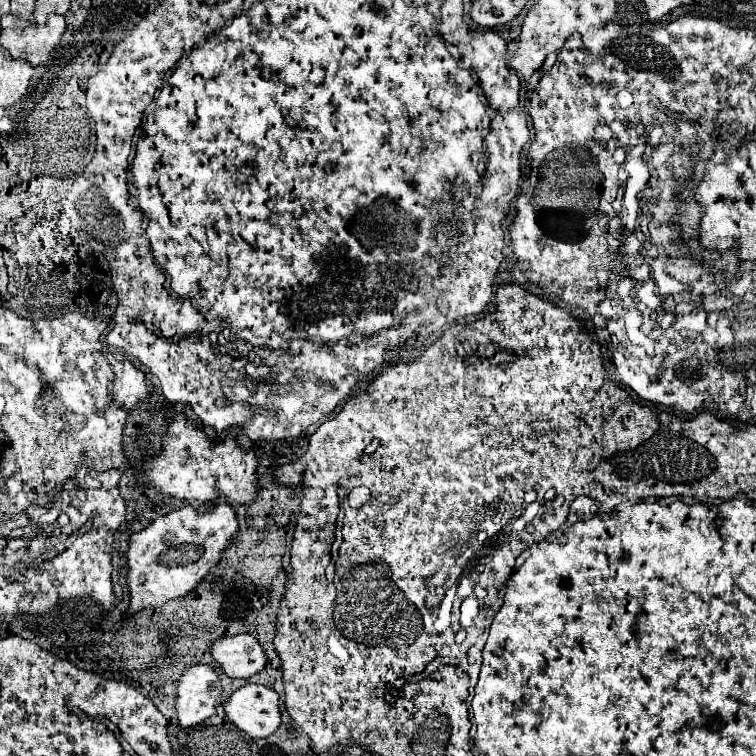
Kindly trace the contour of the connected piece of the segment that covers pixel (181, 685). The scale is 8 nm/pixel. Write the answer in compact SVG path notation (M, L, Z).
M196 664L178 680L176 694L176 712L180 726L190 728L202 724L216 714L216 708L220 704L220 676L214 668L206 664Z

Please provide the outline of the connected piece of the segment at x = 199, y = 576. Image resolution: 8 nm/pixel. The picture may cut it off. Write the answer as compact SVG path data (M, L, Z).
M218 504L210 512L196 512L184 506L154 520L146 530L130 538L128 548L128 586L130 610L160 606L172 598L186 596L196 588L220 562L238 532L238 516L230 504Z

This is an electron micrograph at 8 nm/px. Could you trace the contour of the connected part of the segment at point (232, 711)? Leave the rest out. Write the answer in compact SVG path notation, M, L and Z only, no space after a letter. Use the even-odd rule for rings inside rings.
M260 684L238 688L224 702L226 718L252 738L268 738L282 722L278 692Z

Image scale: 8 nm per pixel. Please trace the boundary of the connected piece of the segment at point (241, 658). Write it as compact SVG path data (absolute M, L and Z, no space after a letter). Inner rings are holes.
M238 634L216 640L212 656L230 678L250 678L268 666L268 656L262 644L250 634Z

